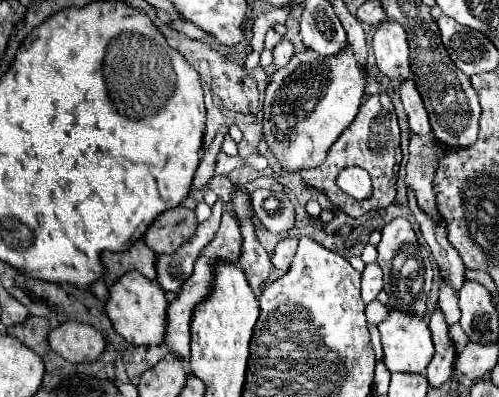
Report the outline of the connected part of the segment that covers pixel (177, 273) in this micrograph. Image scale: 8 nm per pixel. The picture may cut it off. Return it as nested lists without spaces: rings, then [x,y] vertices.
[[[222,198],[216,200],[212,206],[212,216],[198,224],[196,232],[190,236],[188,242],[184,242],[174,254],[160,254],[156,256],[156,282],[170,292],[178,292],[182,282],[192,274],[196,258],[202,254],[202,250],[212,242],[218,226],[220,226],[220,216],[224,212],[224,202]]]

